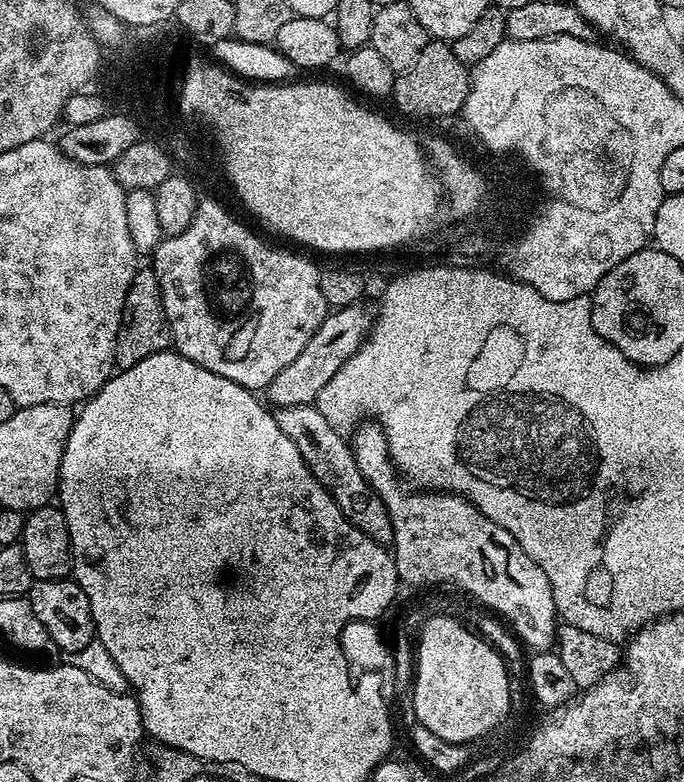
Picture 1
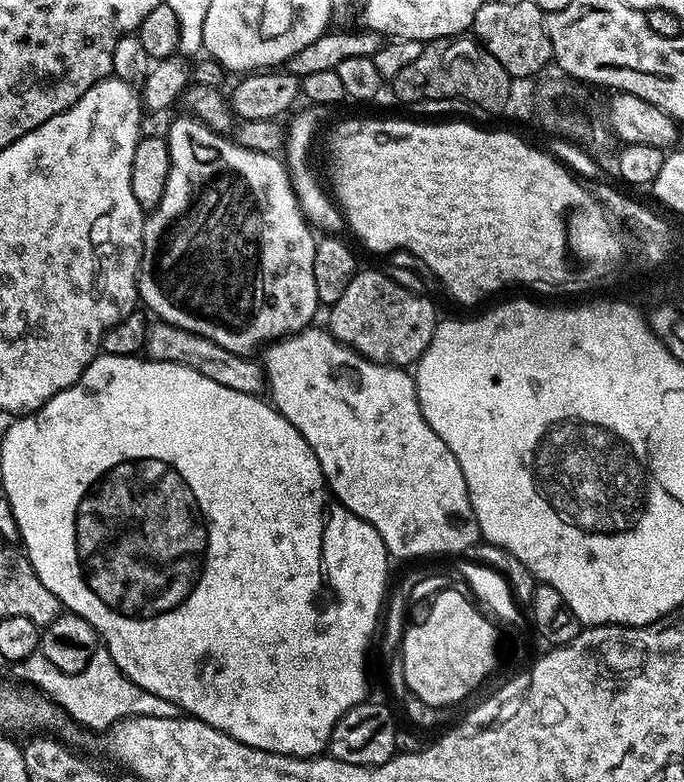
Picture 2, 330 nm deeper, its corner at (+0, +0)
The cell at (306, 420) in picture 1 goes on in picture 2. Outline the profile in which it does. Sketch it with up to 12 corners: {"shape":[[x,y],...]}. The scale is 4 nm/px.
{"shape":[[149,323],[150,360],[260,396],[264,367],[178,326]]}

